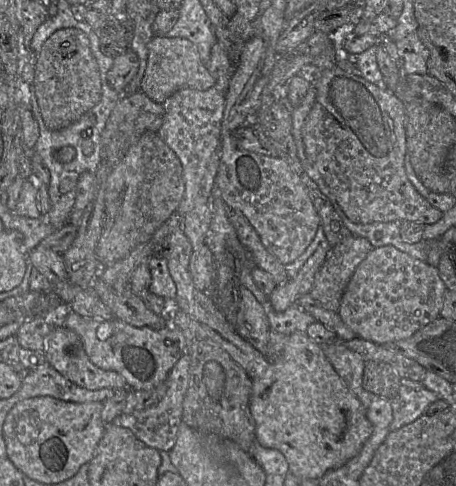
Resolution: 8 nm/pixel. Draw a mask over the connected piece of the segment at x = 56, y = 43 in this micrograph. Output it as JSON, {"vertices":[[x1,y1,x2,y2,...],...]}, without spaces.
{"vertices":[[73,27,55,31,36,55,33,86,42,119,50,130,63,129,92,109,101,98,101,78,87,34]]}

